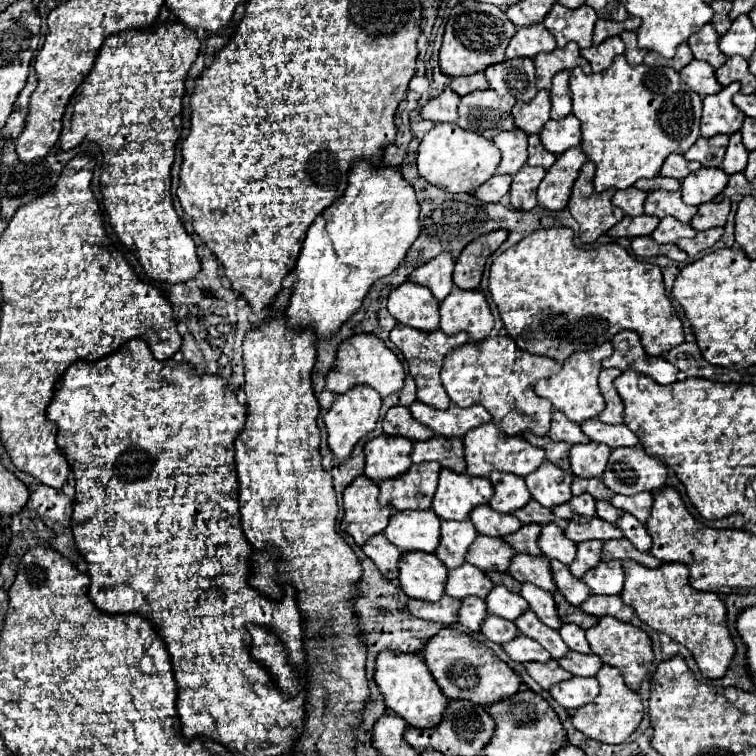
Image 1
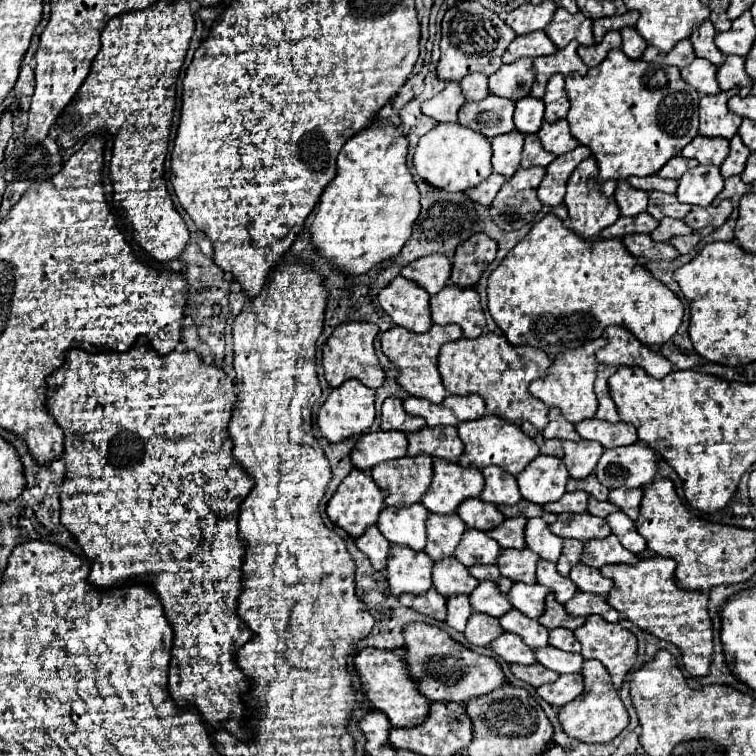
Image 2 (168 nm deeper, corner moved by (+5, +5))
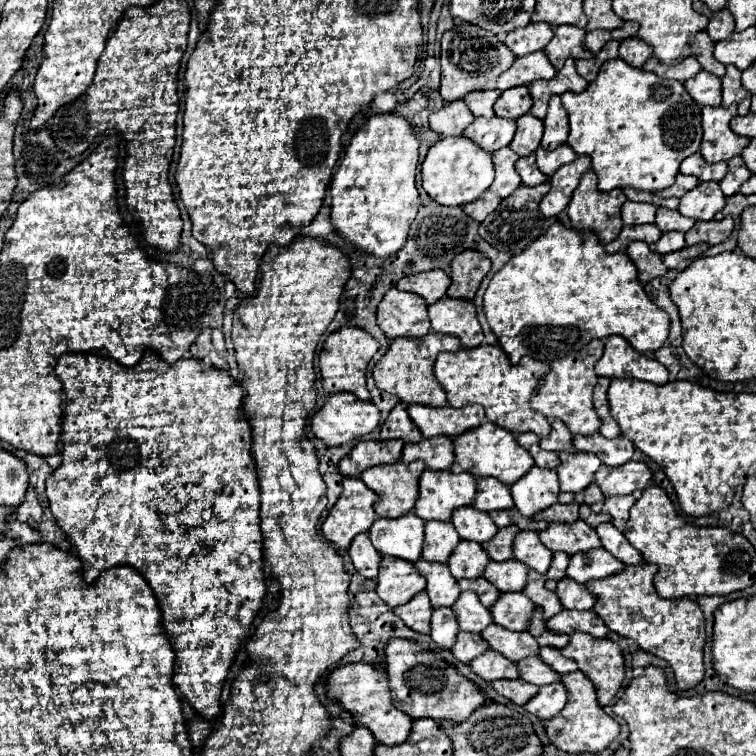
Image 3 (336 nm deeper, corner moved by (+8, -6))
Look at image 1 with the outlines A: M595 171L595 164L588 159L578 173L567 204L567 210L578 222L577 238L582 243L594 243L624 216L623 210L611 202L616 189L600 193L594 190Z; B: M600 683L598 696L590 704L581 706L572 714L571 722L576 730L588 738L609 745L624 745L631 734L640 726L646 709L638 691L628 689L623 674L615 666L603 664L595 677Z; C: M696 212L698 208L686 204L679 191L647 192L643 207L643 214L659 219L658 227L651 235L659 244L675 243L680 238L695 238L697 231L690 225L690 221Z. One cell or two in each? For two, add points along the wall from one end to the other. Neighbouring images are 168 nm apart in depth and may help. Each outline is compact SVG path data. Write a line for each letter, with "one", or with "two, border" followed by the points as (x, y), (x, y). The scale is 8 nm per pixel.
A: one
B: one
C: two, border (659, 219), (664, 216), (672, 216), (689, 223)

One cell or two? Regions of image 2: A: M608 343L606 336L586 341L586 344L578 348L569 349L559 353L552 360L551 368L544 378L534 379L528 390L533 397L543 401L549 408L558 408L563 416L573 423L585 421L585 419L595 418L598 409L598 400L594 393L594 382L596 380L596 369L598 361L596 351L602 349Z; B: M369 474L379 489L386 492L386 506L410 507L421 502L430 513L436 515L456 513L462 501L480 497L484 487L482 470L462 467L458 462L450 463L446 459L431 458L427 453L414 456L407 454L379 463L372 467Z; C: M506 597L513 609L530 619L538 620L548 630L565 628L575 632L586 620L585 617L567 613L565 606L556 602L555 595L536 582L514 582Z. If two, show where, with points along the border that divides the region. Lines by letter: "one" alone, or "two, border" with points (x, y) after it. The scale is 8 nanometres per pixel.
A: one
B: two, border (434, 458), (432, 460), (432, 478), (420, 499), (421, 501)
C: two, border (550, 592), (544, 599), (544, 608), (538, 620)

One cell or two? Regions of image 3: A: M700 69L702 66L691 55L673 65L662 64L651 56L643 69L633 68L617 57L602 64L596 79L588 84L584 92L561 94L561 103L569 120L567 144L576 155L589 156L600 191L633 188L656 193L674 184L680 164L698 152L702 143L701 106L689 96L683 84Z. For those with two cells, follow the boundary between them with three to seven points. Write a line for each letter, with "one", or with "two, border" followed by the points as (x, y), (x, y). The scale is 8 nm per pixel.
A: two, border (642, 69), (652, 71), (661, 77), (683, 82)

